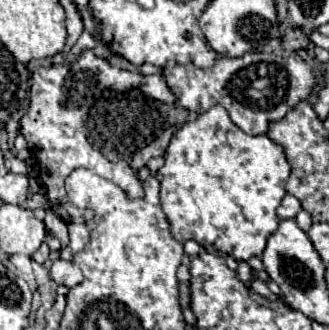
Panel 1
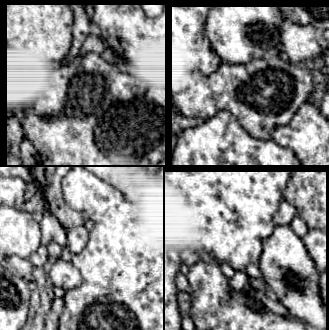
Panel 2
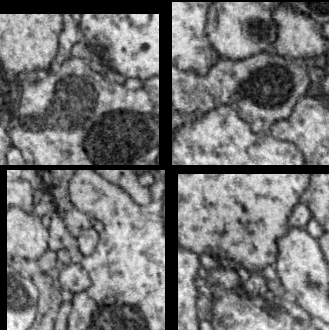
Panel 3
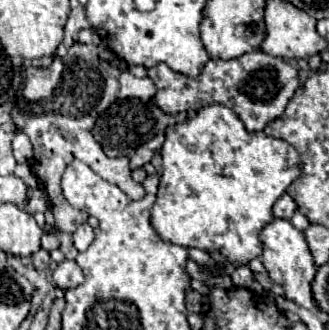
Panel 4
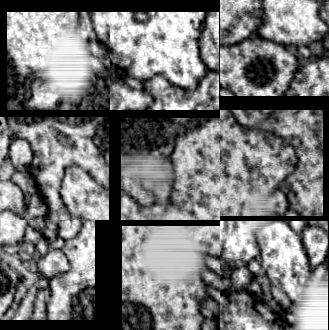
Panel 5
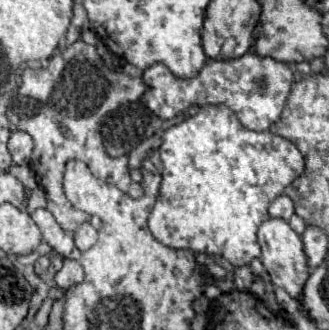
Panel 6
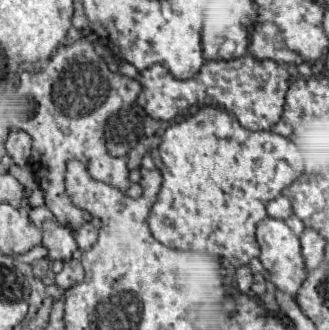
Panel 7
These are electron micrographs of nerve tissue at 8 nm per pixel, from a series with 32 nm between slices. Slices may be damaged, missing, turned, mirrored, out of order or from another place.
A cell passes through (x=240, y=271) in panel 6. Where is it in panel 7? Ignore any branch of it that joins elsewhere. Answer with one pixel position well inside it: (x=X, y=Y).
(x=244, y=278)

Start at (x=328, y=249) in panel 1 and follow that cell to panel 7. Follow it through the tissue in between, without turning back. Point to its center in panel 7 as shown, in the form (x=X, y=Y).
(x=313, y=243)

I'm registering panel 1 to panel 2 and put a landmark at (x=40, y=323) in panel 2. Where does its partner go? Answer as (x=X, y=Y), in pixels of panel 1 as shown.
(x=42, y=321)

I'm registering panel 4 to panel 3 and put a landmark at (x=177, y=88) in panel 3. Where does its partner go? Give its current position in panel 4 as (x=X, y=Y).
(x=170, y=87)

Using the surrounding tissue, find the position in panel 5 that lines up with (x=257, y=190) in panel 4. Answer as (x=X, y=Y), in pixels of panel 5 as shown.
(x=250, y=186)

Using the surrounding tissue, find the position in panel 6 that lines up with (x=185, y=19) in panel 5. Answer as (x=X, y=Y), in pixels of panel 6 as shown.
(x=186, y=7)

